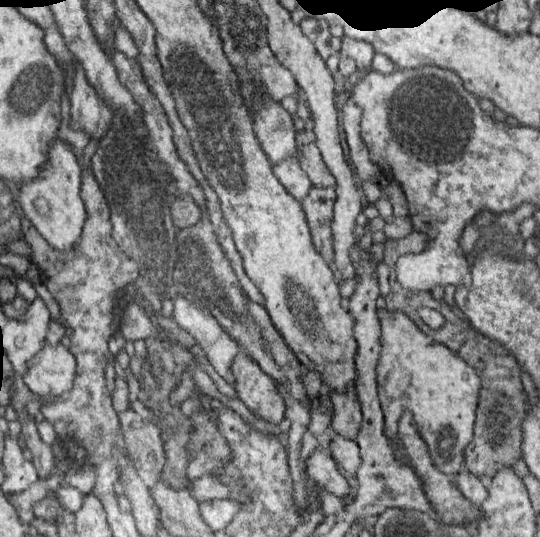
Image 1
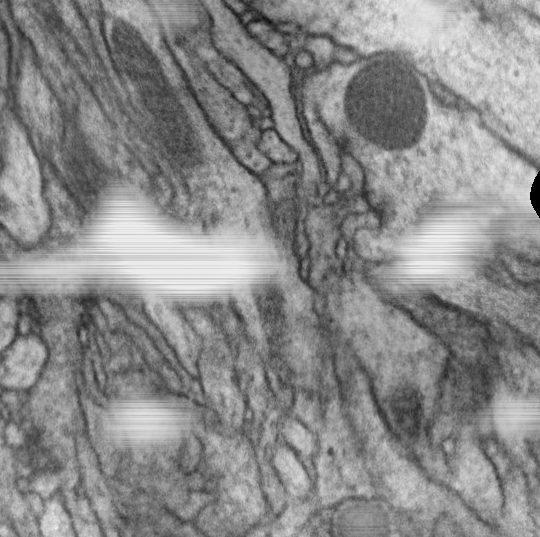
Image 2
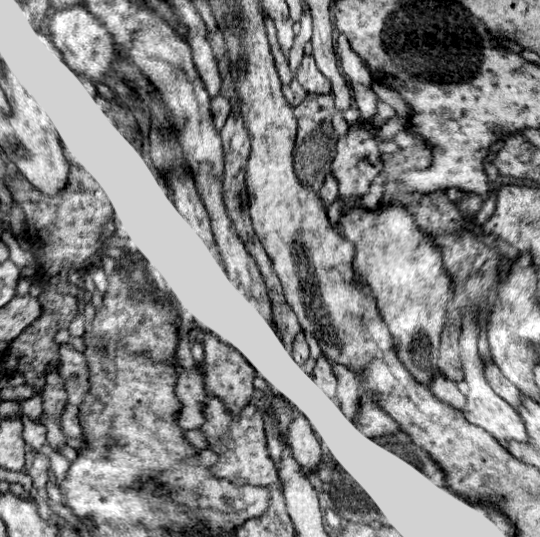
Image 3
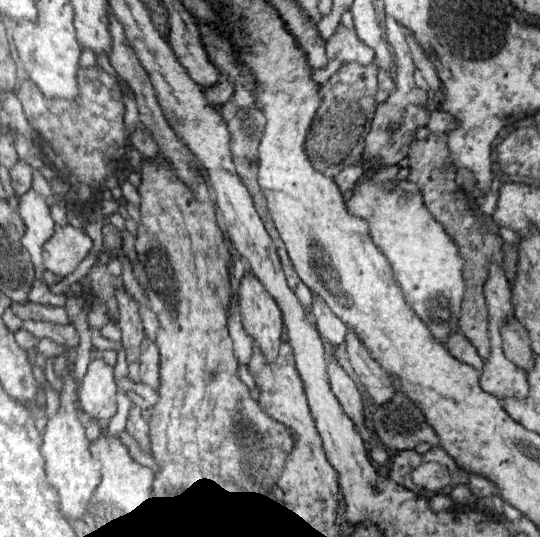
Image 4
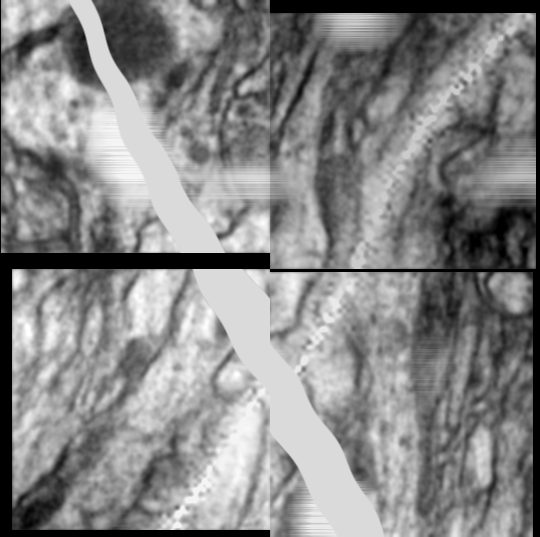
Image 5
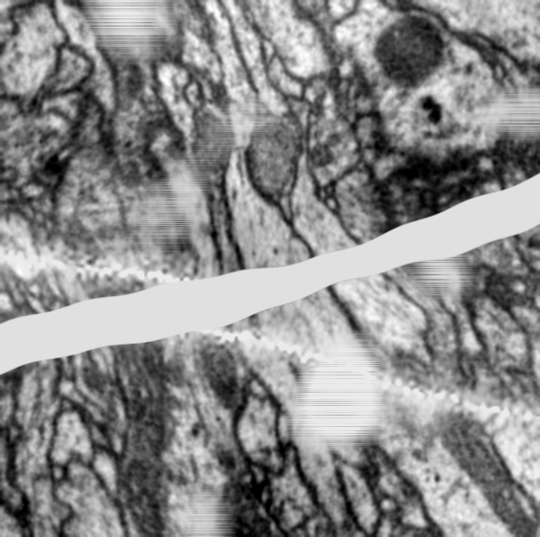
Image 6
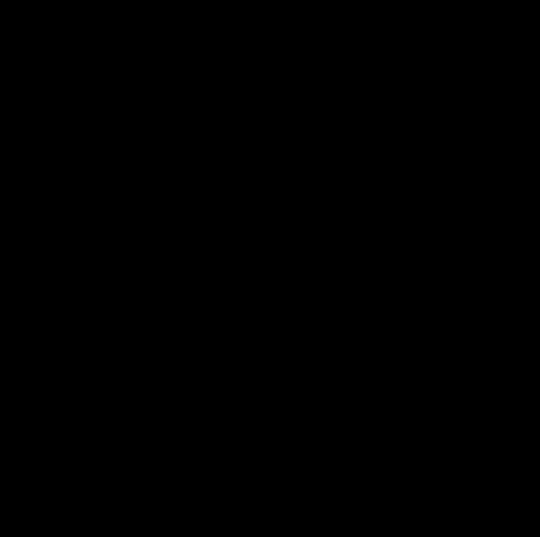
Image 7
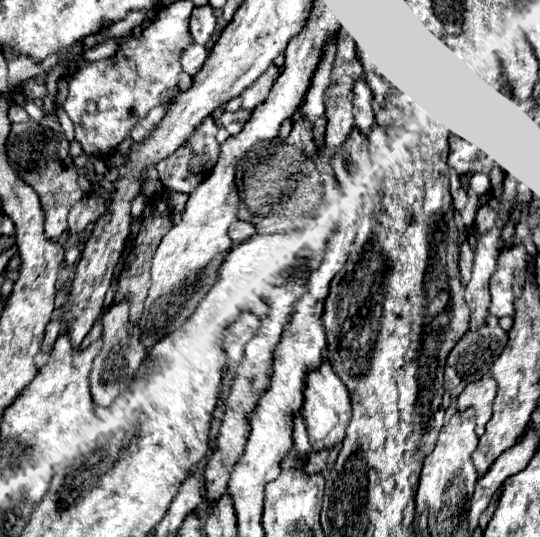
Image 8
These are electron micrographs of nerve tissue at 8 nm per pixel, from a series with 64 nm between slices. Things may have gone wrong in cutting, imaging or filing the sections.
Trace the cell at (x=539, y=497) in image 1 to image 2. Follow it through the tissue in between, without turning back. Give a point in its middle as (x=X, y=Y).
(x=502, y=461)

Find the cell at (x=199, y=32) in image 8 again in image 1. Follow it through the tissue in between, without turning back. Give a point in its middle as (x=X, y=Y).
(x=363, y=52)

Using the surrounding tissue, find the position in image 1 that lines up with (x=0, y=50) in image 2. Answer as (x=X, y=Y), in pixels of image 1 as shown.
(x=53, y=80)

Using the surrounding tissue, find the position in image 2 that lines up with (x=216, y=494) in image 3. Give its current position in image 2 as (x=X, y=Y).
(x=221, y=535)

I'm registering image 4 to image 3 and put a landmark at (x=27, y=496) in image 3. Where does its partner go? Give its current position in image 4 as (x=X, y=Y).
(x=123, y=449)

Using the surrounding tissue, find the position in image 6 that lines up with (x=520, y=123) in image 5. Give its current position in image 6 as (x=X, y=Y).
(x=20, y=88)

